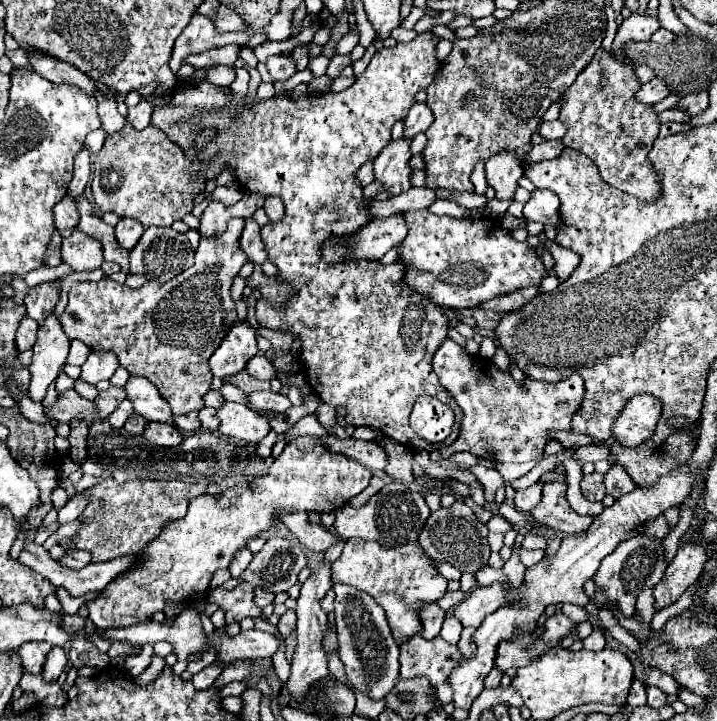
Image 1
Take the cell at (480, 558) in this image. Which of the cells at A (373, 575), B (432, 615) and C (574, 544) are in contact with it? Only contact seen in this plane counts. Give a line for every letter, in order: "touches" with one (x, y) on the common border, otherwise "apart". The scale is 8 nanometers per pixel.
A: touches (424, 550)
B: apart
C: apart

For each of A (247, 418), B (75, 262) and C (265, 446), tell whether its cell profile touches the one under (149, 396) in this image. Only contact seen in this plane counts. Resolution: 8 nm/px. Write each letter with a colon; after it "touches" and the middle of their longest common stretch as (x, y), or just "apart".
A: apart
B: apart
C: apart

